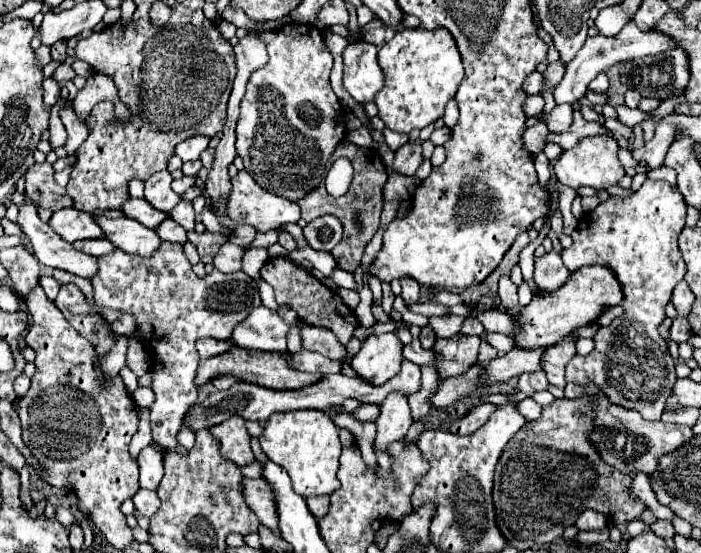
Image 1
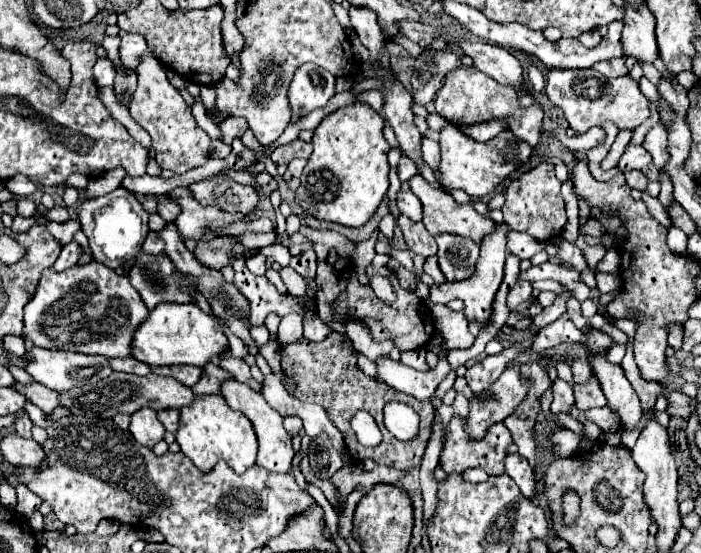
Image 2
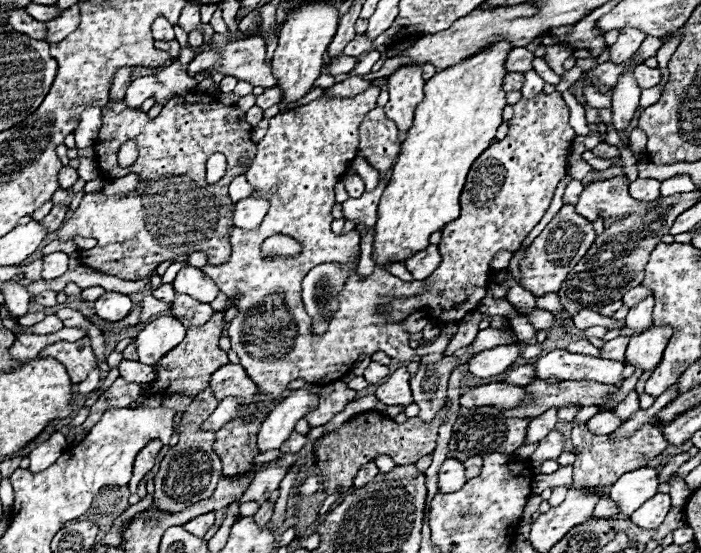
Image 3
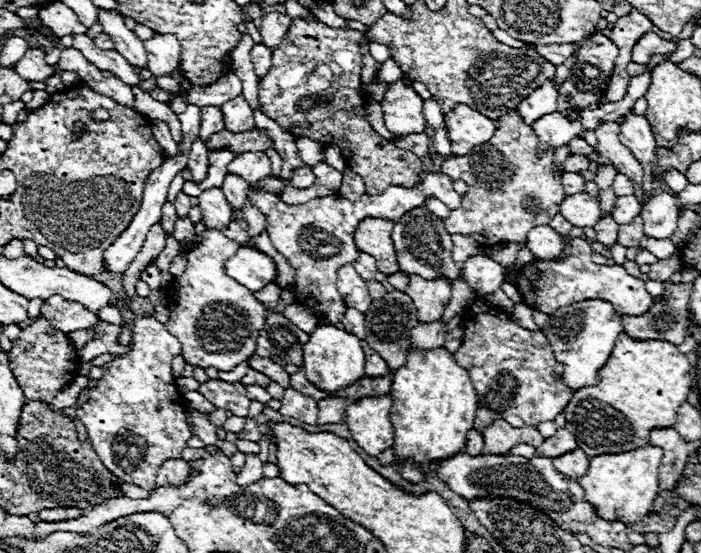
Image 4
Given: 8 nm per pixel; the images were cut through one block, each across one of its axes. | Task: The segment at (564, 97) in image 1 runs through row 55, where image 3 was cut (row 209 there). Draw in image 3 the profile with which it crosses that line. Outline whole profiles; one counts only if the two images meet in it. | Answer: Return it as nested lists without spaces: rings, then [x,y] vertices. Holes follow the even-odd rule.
[[[620,174],[610,180],[586,186],[576,204],[576,212],[590,222],[596,222],[598,218],[616,218],[648,212],[650,202],[634,200],[628,192],[628,184],[628,176]]]

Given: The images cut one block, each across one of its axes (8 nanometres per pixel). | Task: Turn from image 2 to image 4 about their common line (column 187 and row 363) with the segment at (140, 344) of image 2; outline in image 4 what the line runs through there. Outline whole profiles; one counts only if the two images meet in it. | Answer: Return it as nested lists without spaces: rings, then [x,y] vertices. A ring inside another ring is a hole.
[[[318,326],[310,334],[308,342],[304,344],[304,374],[306,378],[324,392],[338,392],[348,388],[350,384],[364,378],[364,352],[360,346],[360,340],[346,330],[334,328],[334,326]]]

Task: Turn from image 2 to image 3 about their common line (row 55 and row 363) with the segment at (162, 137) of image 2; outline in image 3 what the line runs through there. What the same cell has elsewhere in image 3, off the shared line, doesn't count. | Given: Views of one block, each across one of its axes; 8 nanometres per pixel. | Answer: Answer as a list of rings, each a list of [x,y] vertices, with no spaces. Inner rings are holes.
[[[160,316],[154,322],[146,324],[138,334],[138,356],[142,364],[154,366],[170,348],[176,348],[186,336],[186,328],[180,320],[172,316]]]

